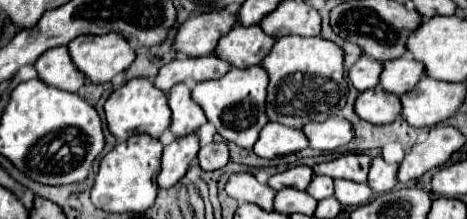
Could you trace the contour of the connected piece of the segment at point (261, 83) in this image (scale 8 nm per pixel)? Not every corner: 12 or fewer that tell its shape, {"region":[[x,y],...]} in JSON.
{"region":[[230,69],[192,87],[224,141],[252,149],[268,75]]}

